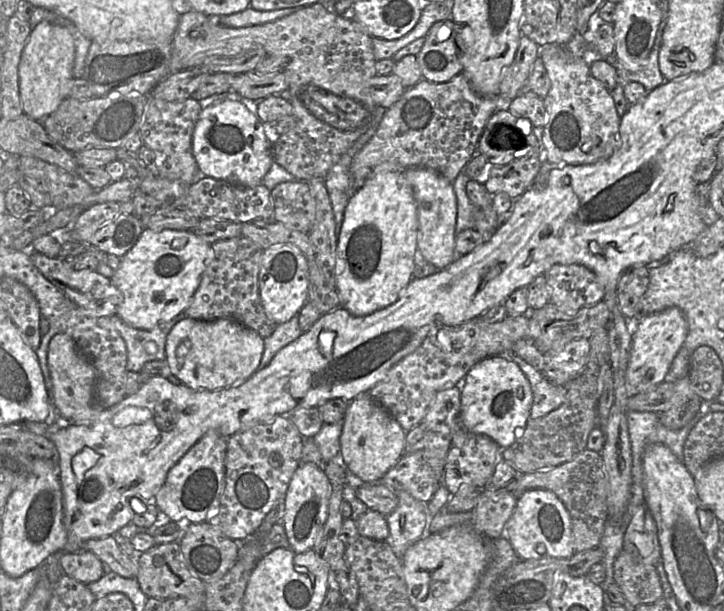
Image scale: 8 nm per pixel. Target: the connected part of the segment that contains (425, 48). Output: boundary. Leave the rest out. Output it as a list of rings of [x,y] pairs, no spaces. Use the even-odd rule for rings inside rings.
[[[441,20],[432,25],[416,55],[424,79],[433,83],[444,83],[462,73],[459,52],[461,32],[462,27],[452,20]],[[445,27],[450,28],[452,34],[446,40],[439,41],[438,33]]]

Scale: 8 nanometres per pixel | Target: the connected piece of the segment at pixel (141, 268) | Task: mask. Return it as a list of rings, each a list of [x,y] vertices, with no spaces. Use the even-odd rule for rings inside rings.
[[[144,228],[136,244],[121,257],[118,268],[110,278],[122,295],[122,302],[116,316],[127,325],[141,330],[154,329],[168,322],[190,305],[206,268],[206,259],[210,244],[199,238],[191,230],[163,229],[154,231]]]

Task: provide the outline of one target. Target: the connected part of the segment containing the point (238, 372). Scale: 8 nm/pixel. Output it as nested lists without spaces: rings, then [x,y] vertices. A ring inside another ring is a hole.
[[[184,318],[171,328],[165,342],[165,361],[172,374],[194,390],[214,391],[243,383],[259,369],[263,352],[264,338],[226,318]]]

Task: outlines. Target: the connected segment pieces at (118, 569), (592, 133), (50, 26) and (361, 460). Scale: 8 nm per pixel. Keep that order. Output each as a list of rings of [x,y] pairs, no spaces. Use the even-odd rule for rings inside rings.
[[[114,536],[90,539],[85,542],[86,551],[92,552],[105,565],[107,570],[124,578],[135,578],[138,572],[136,559],[122,552]]]
[[[546,44],[539,46],[542,59],[550,80],[549,91],[544,98],[547,123],[542,129],[542,156],[555,165],[593,164],[611,156],[620,146],[620,119],[610,91],[590,71],[587,62],[574,56],[565,45]]]
[[[44,20],[32,29],[19,63],[19,91],[24,114],[42,121],[68,97],[74,79],[74,57],[74,39],[66,27]]]
[[[369,394],[349,402],[340,437],[340,456],[347,470],[365,484],[377,483],[405,454],[406,432]]]

